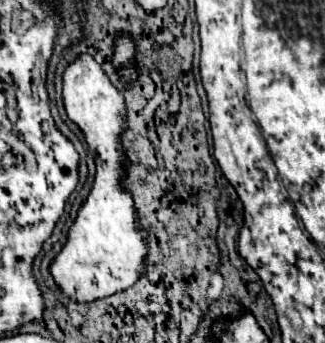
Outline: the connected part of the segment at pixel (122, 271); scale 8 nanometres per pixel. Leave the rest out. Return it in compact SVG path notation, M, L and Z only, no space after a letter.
M81 55L65 69L63 103L69 119L81 127L89 147L95 151L97 175L87 201L69 229L65 247L51 265L51 275L63 293L85 303L125 291L141 279L149 253L149 231L141 227L133 195L123 187L127 175L127 167L123 167L123 163L127 165L127 155L121 139L125 131L125 97L91 55Z

